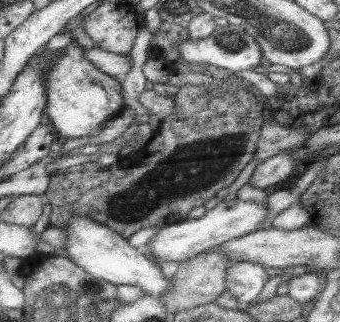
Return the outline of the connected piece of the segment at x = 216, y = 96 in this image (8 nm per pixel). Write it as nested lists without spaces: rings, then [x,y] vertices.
[[[225,83],[227,91],[222,93],[215,86],[183,85],[174,95],[175,115],[162,119],[161,126],[154,132],[154,136],[147,143],[147,157],[143,157],[143,165],[133,163],[119,163],[113,167],[94,167],[89,163],[62,169],[50,182],[46,196],[52,205],[50,226],[65,229],[69,221],[79,215],[101,225],[107,225],[116,233],[129,239],[140,229],[161,227],[186,220],[194,207],[199,207],[216,193],[231,185],[239,177],[240,171],[254,159],[257,143],[263,126],[263,108],[267,101],[272,101],[265,96],[259,99],[257,95],[247,89],[247,85]]]

